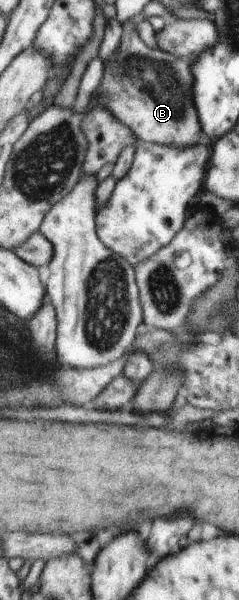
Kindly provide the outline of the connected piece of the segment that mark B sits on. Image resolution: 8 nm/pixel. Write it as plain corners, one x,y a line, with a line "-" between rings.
135,21
122,24
119,58
115,62
105,60
103,88
91,96
88,107
108,107
117,120
131,128
139,142
193,149
203,142
205,134
195,104
194,64
198,56
176,57
152,49
139,38

